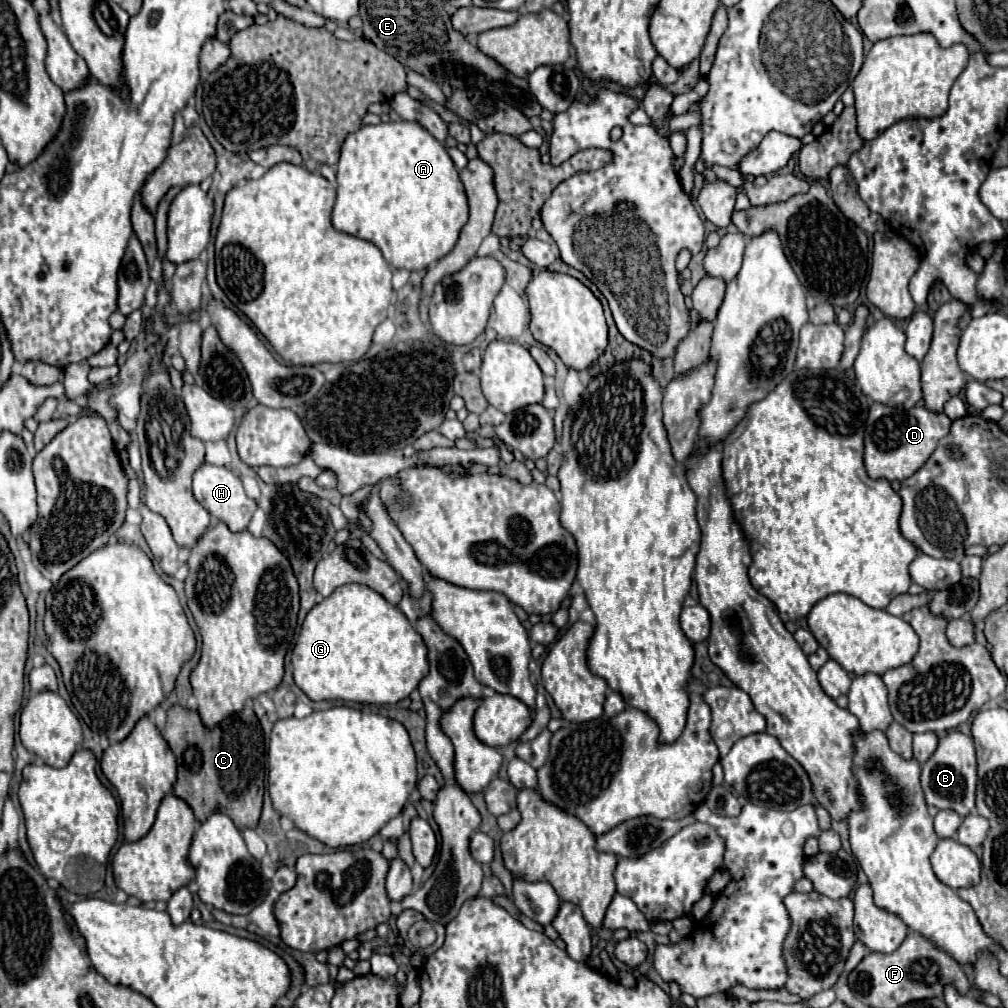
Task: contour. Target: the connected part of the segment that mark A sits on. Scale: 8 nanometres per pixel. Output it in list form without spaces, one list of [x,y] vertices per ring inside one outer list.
[[[413,121],[363,125],[341,145],[337,201],[331,223],[337,231],[371,241],[395,269],[421,271],[445,257],[469,217],[467,195],[443,143]]]

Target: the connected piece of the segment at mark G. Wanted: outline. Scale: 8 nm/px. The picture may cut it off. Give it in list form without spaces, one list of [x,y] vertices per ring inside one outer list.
[[[359,583],[337,587],[307,613],[297,645],[293,647],[291,665],[297,687],[313,701],[343,699],[375,705],[391,705],[409,697],[409,693],[417,689],[419,681],[429,673],[427,647],[421,635],[413,629],[397,605],[391,605],[377,591]]]

